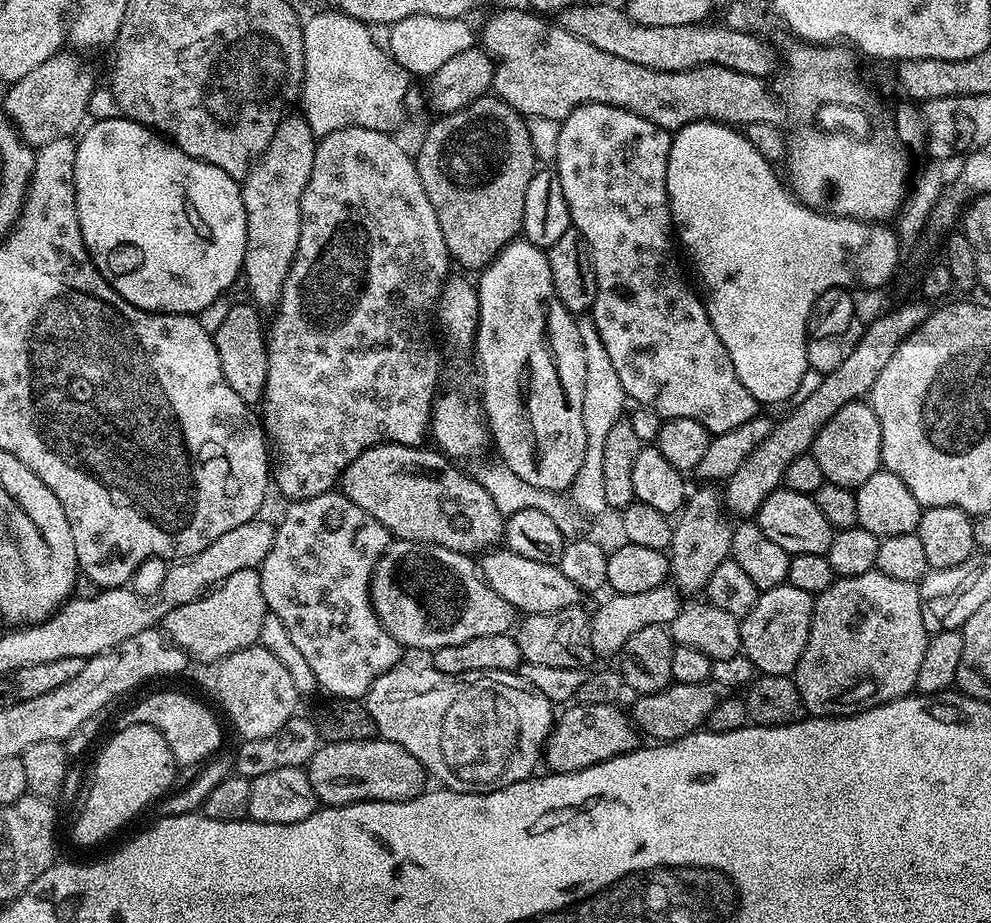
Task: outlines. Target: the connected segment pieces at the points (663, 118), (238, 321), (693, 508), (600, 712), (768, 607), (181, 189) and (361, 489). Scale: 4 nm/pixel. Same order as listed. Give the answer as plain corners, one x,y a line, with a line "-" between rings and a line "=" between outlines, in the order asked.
504,8
494,13
484,24
482,47
496,63
495,95
525,118
537,116
561,121
583,104
605,104
638,114
673,134
682,126
699,120
718,120
733,126
747,126
754,122
783,125
784,108
761,77
713,64
699,64
697,68
681,72
656,72
652,68
626,62
626,58
606,54
606,50
590,46
590,42
570,34
559,23
547,24
543,15
521,8
=
251,302
245,304
233,303
222,326
214,334
216,349
218,350
218,362
222,362
222,374
249,406
256,406
263,401
264,387
268,377
268,336
266,335
266,320
263,320
261,309
=
700,486
696,493
687,497
686,503
679,513
678,519
675,521
672,530
672,541
667,551
670,553
670,576
674,581
675,587
681,593
700,592
703,593
710,582
710,574
714,574
714,570
718,566
722,566
724,560
729,559
732,551
732,530
734,527
731,519
723,520
720,517
720,508
722,512
722,496
715,492
715,487
=
573,703
565,707
564,712
555,717
552,733
544,743
542,753
543,763
548,763
547,771
581,772
598,762
606,762
615,756
641,747
642,736
635,724
632,723
629,713
620,709
619,703
614,704
578,704
=
786,582
763,589
754,602
754,610
740,620
740,647
750,658
757,673
765,676
786,676
796,671
802,650
812,629
814,598
798,586
=
127,118
119,119
100,120
97,124
89,123
83,129
76,146
76,165
74,166
76,209
78,210
78,226
82,230
86,250
96,269
106,278
108,285
135,308
141,308
147,312
173,312
176,316
198,314
215,299
223,297
228,292
227,288
235,280
239,281
242,276
246,254
246,206
242,202
240,184
233,176
226,174
226,170
210,162
190,158
190,154
186,154
178,145
145,124
=
376,444
372,448
367,448
362,454
358,454
358,458
354,458
354,462
350,462
350,466
346,466
346,470
340,476
338,481
339,491
343,492
346,498
350,498
350,502
354,502
354,506
362,506
362,510
366,510
366,514
370,514
374,518
378,518
378,522
382,522
382,526
386,526
386,530
395,539
398,540
417,540
420,544
437,544
446,550
454,550
455,552
463,552
465,554
475,553
475,548
479,550
491,550
501,543
504,535
505,516
500,513
498,506
494,506
494,498
490,498
490,494
486,494
486,490
480,485
475,475
459,472
458,469
452,468
453,461
443,454
432,452
420,452
419,447
408,448
405,444

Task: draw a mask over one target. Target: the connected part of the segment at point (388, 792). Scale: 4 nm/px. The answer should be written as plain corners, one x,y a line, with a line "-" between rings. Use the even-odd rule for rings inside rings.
375,738
376,740
336,740
333,744
328,742
321,743
320,749
314,754
314,758
310,758
310,762
306,766
308,777
310,778
310,786
314,786
314,794
317,801
321,805
341,808
347,804
361,804
364,800
381,800
382,802
402,802
403,800
412,800
415,796
419,796
425,791
426,773
422,762
418,762
418,758
414,758
414,754
410,754
410,750
406,750
402,746
398,746
394,742
383,738

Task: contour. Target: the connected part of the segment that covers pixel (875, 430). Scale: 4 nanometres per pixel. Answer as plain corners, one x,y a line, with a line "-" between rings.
868,402
842,406
842,410
838,410
838,414
831,416
826,426
818,430
810,449
810,455
818,462
827,483
853,490
860,488
870,474
881,471
881,454
882,426
878,426
878,418

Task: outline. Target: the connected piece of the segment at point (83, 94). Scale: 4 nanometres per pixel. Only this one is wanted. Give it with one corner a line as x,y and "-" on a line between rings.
61,50
52,59
42,62
42,66
30,70
26,78
11,81
9,88
12,89
2,100
2,106
22,139
39,150
46,142
54,142
54,138
75,137
85,127
84,115
88,112
96,80
68,50

